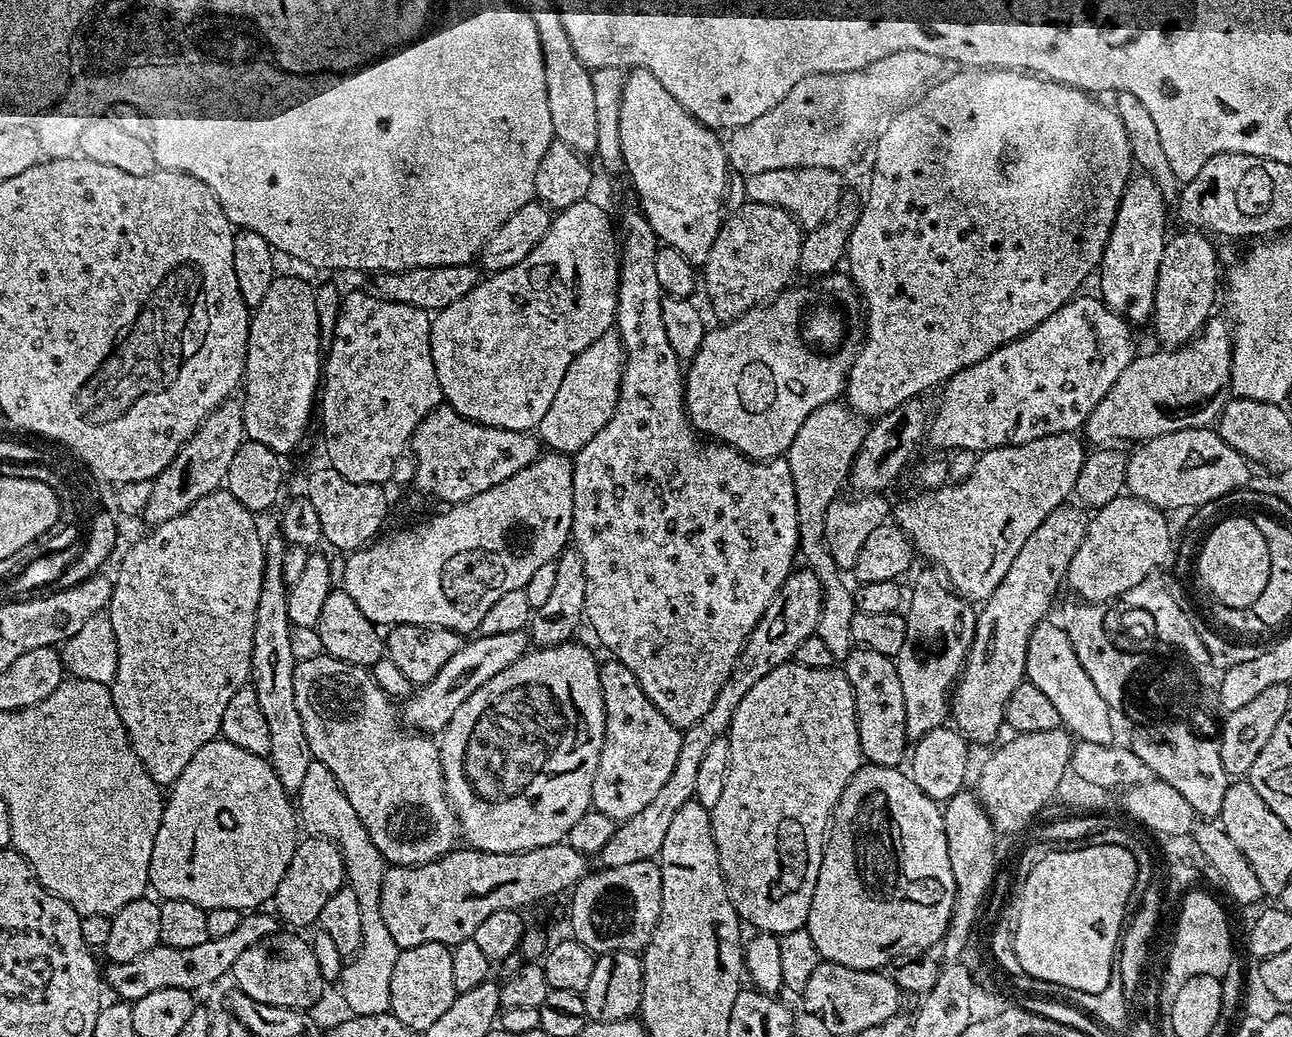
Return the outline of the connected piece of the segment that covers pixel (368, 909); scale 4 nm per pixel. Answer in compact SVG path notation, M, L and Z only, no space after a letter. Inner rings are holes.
M314 759L310 762L298 799L298 820L303 831L305 828L309 837L323 836L340 848L347 887L354 890L362 913L362 942L355 956L343 965L338 988L348 1003L349 1013L369 1016L387 1012L390 1009L390 974L394 974L394 962L402 949L394 942L394 938L390 938L386 922L382 922L380 891L386 867L385 858L370 840L370 834L366 834L366 826L362 826L362 818L358 818L354 806L350 806L350 798L346 798L334 774L330 774L322 762Z

